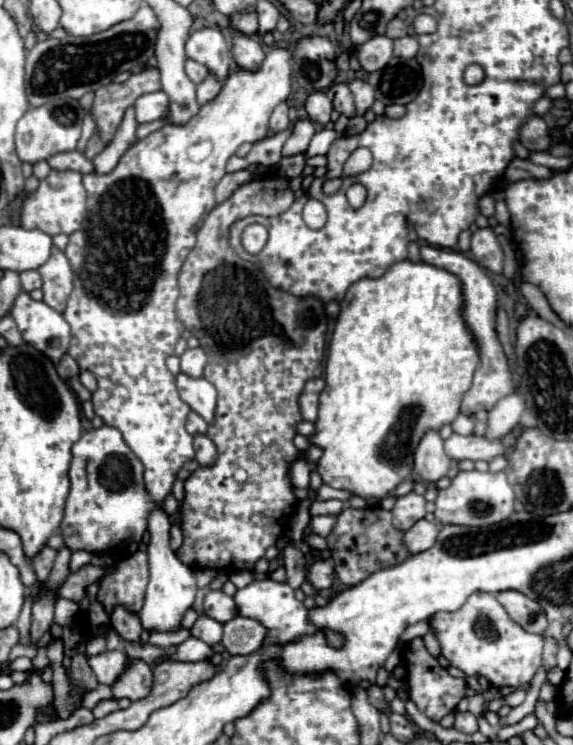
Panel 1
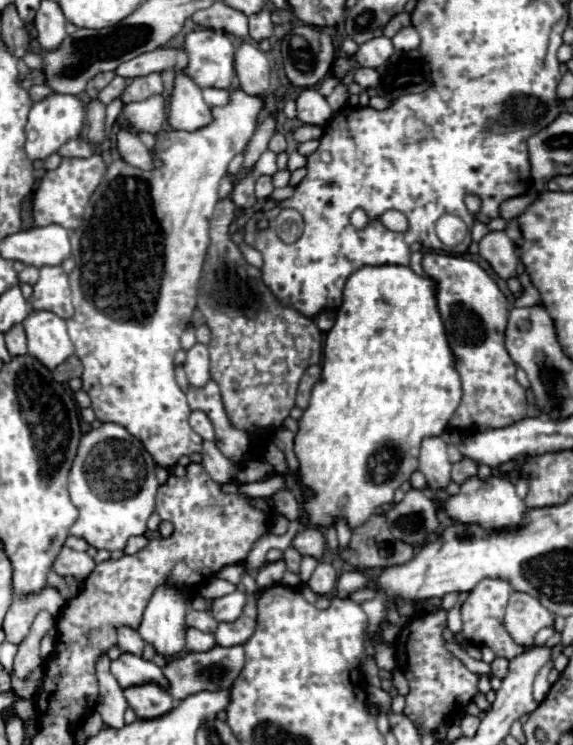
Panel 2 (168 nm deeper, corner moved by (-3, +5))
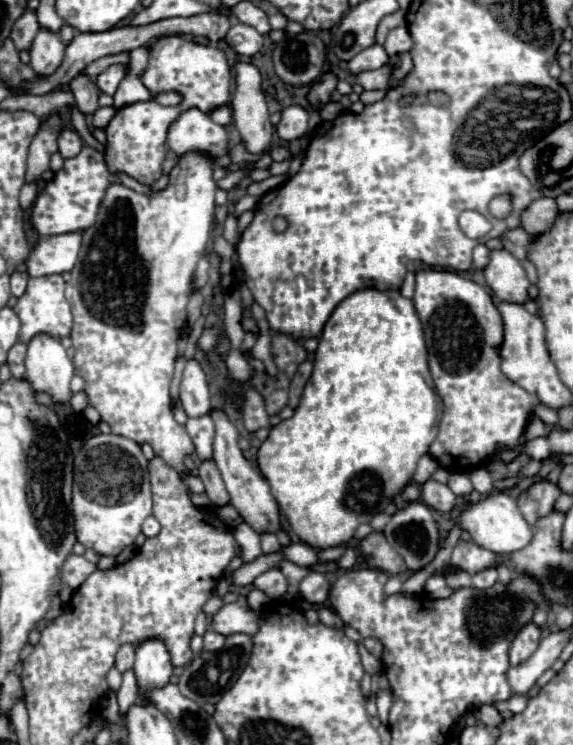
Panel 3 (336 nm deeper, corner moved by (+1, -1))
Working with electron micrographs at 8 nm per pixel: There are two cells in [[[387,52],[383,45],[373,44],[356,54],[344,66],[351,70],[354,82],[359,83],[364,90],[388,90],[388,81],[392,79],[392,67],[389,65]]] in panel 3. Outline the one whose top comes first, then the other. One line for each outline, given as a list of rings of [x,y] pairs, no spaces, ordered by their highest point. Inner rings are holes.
[[[373,44],[370,48],[364,48],[362,52],[356,54],[344,66],[351,70],[351,77],[356,76],[360,72],[377,70],[385,66],[389,62],[390,57],[383,49],[383,45]]]
[[[389,63],[377,70],[360,72],[354,76],[354,82],[359,83],[364,90],[388,90],[388,81],[392,79],[392,67]]]

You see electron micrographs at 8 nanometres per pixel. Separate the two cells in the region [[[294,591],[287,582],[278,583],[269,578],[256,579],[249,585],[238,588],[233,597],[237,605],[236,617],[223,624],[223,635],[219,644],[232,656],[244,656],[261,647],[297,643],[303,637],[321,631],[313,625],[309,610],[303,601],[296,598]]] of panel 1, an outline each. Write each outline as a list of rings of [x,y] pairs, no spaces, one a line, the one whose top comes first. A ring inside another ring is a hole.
[[[269,578],[256,579],[236,591],[233,599],[237,605],[237,614],[249,619],[257,619],[266,628],[266,636],[264,636],[261,647],[286,646],[321,631],[320,628],[313,625],[309,617],[309,610],[303,601],[296,598],[294,591],[287,582],[278,583]]]
[[[236,614],[231,621],[223,624],[222,645],[232,656],[244,656],[261,648],[266,628],[257,619]]]

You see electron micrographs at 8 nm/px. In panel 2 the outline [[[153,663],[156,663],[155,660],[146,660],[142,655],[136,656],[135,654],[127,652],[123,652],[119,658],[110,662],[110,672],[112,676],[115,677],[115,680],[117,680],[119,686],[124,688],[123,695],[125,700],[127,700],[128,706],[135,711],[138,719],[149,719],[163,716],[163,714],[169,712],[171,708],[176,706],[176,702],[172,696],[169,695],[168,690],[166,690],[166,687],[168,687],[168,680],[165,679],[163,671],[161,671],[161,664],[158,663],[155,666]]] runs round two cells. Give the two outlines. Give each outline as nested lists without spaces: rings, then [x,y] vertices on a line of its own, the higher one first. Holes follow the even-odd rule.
[[[123,652],[119,658],[110,662],[110,672],[121,688],[139,686],[146,682],[159,683],[163,688],[168,687],[161,664],[155,660],[146,660],[142,655],[136,656]]]
[[[146,682],[124,688],[123,695],[138,719],[157,718],[169,712],[176,702],[159,683]]]

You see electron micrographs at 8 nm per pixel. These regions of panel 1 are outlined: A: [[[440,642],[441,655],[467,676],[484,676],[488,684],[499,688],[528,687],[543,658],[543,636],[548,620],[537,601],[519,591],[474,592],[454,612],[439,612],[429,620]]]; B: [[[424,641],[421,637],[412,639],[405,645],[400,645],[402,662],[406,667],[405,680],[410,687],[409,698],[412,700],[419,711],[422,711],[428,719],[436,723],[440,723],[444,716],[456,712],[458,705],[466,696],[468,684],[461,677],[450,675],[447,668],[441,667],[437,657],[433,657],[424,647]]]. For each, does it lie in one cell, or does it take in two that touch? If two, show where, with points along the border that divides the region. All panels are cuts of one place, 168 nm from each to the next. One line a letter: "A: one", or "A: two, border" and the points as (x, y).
A: two, border (495, 594), (497, 602), (514, 622), (525, 630), (542, 636)
B: one

